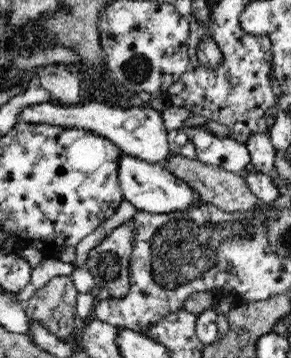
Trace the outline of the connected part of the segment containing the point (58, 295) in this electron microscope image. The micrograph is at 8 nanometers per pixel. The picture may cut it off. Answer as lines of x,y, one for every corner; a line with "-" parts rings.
58,275
28,299
26,313
61,340
68,341
75,327
77,294
71,276

